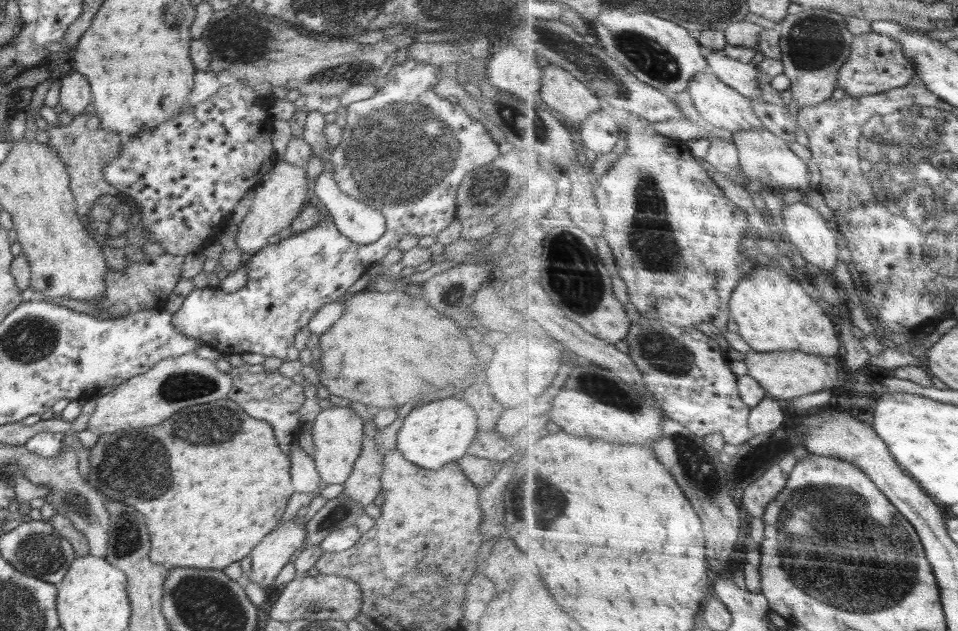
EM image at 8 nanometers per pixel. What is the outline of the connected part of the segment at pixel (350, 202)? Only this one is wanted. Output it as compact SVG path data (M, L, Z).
M325 171L314 181L314 201L321 201L330 214L337 229L348 239L356 244L370 244L376 242L385 233L384 215L376 206L344 195L336 184L330 171Z

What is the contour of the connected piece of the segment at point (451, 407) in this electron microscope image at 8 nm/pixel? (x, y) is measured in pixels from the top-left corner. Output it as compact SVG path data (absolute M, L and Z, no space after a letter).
M444 398L423 403L404 418L397 433L397 449L406 460L428 470L438 470L446 463L457 461L467 454L466 448L476 438L476 412L462 400Z

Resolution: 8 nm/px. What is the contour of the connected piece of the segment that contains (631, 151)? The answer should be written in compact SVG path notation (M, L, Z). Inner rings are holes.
M639 114L627 115L626 153L620 155L612 170L603 176L594 194L606 216L606 238L618 258L622 278L630 286L632 300L644 317L652 320L696 328L710 322L721 332L728 331L734 291L752 270L763 266L741 251L747 230L753 226L750 215L720 189L684 142L666 138Z

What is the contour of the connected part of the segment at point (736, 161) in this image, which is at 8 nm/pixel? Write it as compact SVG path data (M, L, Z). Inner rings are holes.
M710 136L711 149L706 156L706 160L710 165L721 173L731 176L738 184L745 186L746 182L738 171L743 171L741 168L741 159L737 145L722 138L713 138Z

